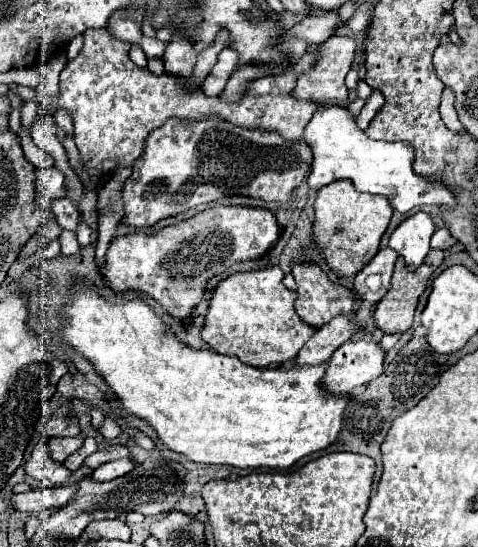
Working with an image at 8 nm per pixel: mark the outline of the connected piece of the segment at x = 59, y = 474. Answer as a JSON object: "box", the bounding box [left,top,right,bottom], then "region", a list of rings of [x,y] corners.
{"box":[25,438,71,486],"region":[[[47,438],[41,444],[37,444],[31,460],[25,464],[25,472],[35,476],[37,480],[57,480],[61,486],[67,486],[71,470],[67,470],[63,464],[51,460],[47,456],[45,442],[47,442]]]}

